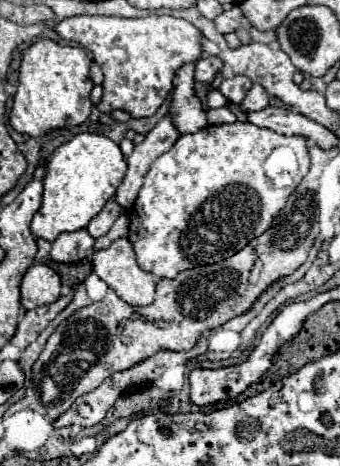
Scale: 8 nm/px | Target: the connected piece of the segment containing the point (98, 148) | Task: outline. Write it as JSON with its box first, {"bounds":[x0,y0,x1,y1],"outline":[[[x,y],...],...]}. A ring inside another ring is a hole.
{"bounds":[32,134,126,242],"outline":[[[76,134],[70,142],[58,146],[46,164],[42,208],[32,218],[32,234],[54,242],[62,232],[82,230],[114,196],[124,174],[126,160],[116,142],[100,134]]]}

